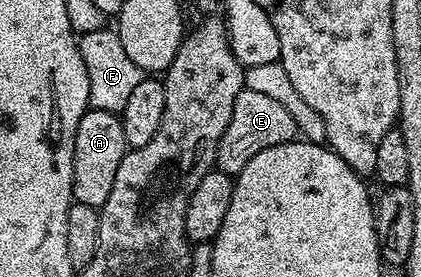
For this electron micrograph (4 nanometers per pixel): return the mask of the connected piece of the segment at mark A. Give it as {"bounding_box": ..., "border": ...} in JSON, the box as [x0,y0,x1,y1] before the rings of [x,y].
{"bounding_box":[72,109,127,208],"border":[[[88,109],[84,117],[80,117],[80,125],[76,125],[74,138],[72,157],[74,202],[102,208],[108,201],[108,193],[112,193],[112,185],[116,182],[116,169],[120,169],[120,161],[127,150],[121,118],[112,112]]]}

